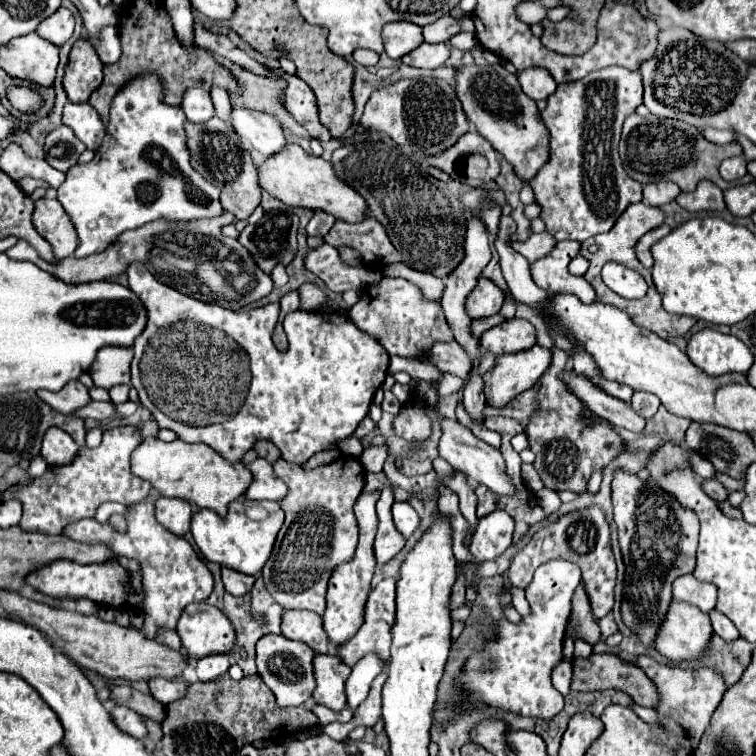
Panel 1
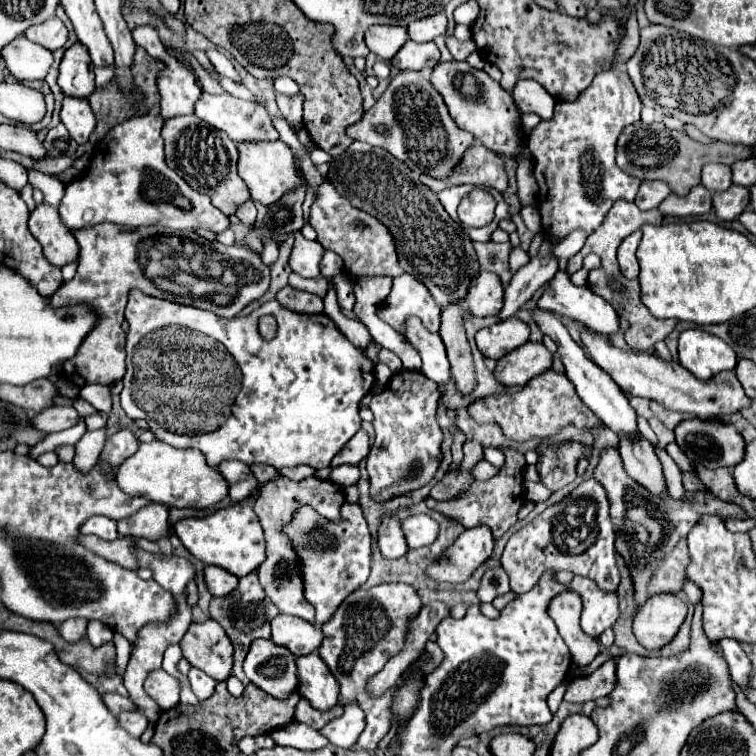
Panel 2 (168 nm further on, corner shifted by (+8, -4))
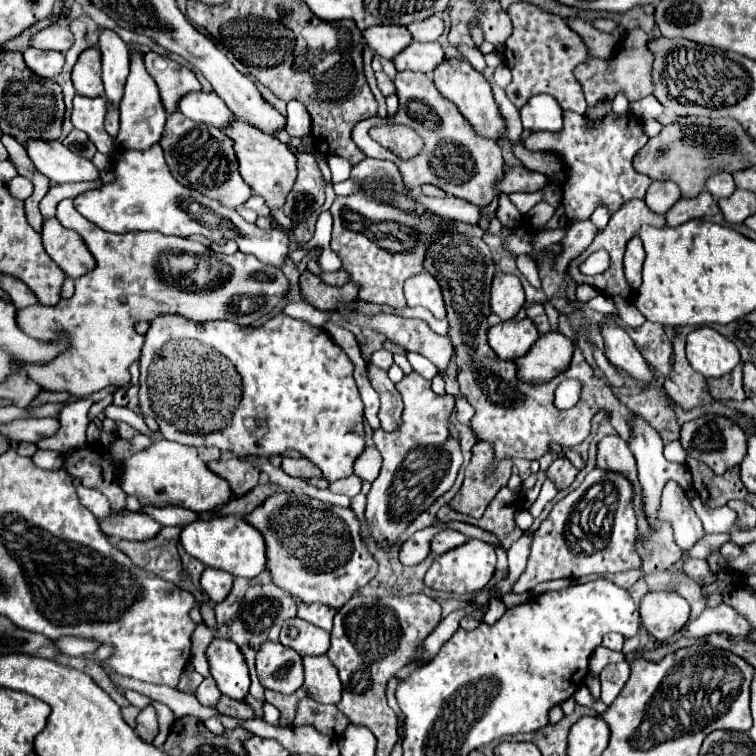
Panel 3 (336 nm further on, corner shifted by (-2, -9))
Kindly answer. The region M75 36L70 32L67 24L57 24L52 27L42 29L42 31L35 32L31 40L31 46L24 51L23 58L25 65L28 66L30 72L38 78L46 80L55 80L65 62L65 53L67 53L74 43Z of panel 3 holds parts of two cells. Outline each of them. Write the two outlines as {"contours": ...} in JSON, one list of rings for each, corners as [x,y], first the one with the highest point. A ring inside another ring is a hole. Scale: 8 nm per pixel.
{"contours":[[[[57,24],[35,32],[31,40],[31,46],[65,54],[72,48],[74,40],[75,36],[70,32],[67,24]]],[[[30,46],[24,51],[23,58],[25,65],[30,72],[38,78],[46,80],[55,80],[65,62],[65,54],[58,51],[37,49]]]]}

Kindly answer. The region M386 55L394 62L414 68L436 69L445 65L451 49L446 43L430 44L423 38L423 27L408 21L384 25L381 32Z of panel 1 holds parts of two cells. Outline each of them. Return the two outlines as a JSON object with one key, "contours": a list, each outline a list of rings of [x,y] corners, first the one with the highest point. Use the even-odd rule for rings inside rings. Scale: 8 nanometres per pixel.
{"contours":[[[[394,21],[384,25],[381,32],[386,55],[398,63],[399,58],[424,44],[423,27],[408,21]]],[[[424,42],[412,50],[410,54],[405,54],[399,58],[399,62],[414,68],[436,69],[445,65],[450,57],[451,49],[446,43],[430,44]]]]}

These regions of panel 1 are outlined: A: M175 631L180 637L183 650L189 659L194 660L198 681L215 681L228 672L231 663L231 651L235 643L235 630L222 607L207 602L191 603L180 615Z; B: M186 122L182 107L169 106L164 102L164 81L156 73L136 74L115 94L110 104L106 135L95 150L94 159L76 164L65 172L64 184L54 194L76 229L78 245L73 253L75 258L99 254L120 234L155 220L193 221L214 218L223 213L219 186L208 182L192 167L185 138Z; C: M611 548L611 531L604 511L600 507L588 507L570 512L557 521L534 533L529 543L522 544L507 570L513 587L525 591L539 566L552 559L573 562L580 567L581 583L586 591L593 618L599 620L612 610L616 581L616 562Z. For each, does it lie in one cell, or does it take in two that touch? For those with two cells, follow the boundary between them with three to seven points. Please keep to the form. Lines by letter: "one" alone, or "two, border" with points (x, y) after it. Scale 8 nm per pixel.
A: two, border (230, 653), (209, 653), (194, 660)
B: one
C: one

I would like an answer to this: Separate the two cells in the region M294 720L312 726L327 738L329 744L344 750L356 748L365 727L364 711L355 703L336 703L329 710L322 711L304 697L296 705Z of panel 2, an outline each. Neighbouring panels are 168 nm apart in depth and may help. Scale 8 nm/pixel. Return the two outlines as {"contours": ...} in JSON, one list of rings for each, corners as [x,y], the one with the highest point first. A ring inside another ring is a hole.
{"contours":[[[[301,697],[295,708],[294,720],[308,724],[308,726],[312,726],[312,728],[319,731],[324,726],[327,726],[328,722],[342,715],[343,712],[344,708],[340,703],[336,703],[329,710],[322,711],[312,706],[312,703],[306,700],[306,698]]],[[[355,703],[343,705],[344,712],[328,722],[319,732],[334,746],[349,750],[356,748],[358,738],[365,727],[364,711]]]]}

